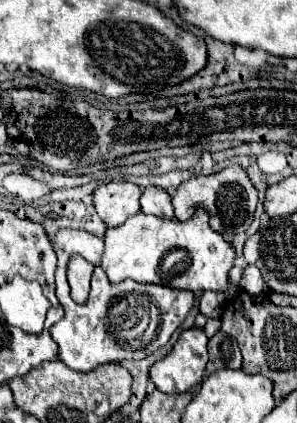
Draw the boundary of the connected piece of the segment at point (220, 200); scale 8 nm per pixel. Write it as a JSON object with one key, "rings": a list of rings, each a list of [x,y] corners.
{"rings":[[[230,165],[224,171],[212,175],[192,175],[188,181],[184,181],[178,187],[176,195],[172,197],[174,215],[178,221],[190,219],[194,209],[202,207],[210,215],[210,227],[220,235],[224,235],[226,239],[230,239],[232,233],[240,233],[250,227],[256,203],[258,203],[258,193],[240,165]]]}

